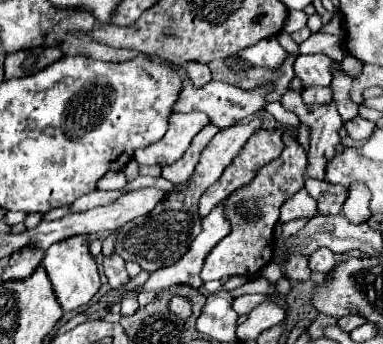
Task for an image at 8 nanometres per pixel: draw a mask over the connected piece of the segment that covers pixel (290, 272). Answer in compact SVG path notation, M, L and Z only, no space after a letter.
M291 256L289 262L285 264L285 276L291 282L301 282L307 280L311 276L311 268L309 268L309 258L307 256Z

